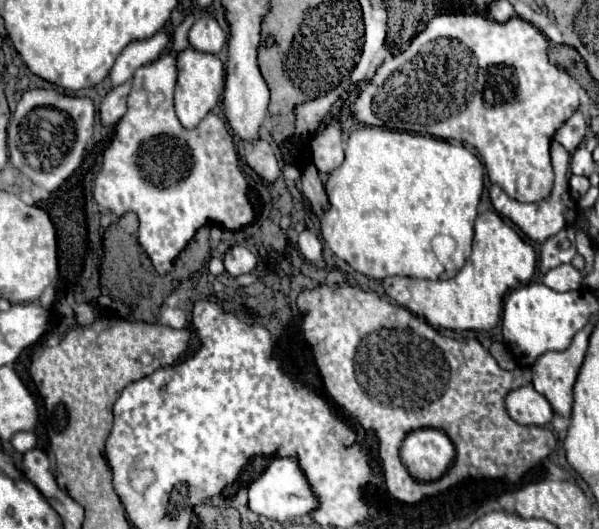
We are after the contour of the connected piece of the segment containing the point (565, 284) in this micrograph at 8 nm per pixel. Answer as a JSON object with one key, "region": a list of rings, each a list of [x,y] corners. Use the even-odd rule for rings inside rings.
{"region":[[[560,265],[550,269],[542,277],[542,283],[554,291],[572,291],[572,289],[580,289],[582,273],[572,265]]]}

